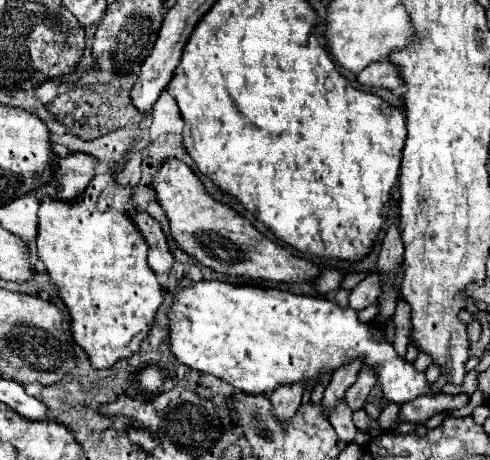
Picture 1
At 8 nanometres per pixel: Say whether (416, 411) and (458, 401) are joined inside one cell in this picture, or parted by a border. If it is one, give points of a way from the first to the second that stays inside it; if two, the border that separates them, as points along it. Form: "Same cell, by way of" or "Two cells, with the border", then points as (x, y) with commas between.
Same cell, by way of (437, 405)

